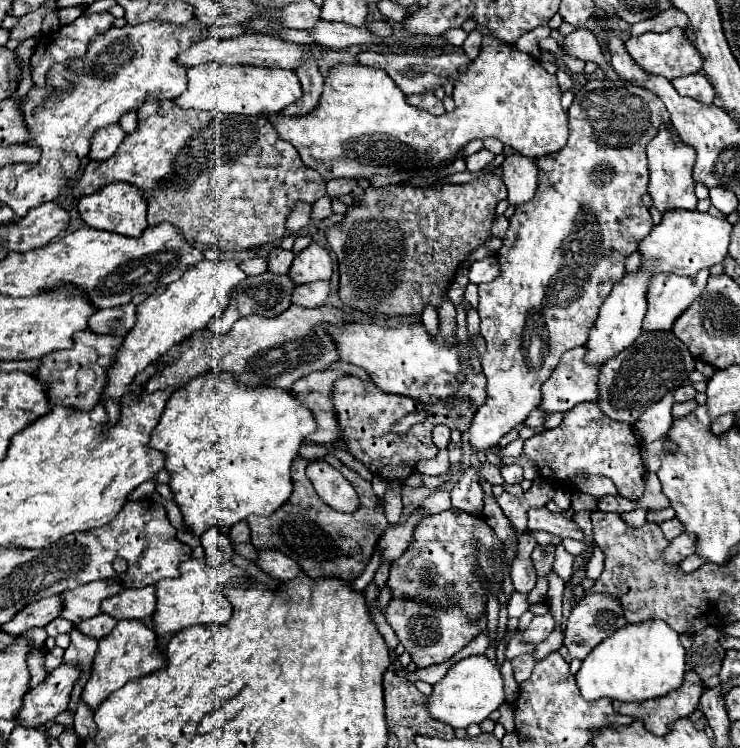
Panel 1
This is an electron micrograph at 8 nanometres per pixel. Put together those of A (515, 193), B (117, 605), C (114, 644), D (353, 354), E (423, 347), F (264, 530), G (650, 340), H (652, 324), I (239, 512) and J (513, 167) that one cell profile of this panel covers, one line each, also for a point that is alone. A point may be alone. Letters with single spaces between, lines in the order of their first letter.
A J
B
C
D E
F
G
H
I

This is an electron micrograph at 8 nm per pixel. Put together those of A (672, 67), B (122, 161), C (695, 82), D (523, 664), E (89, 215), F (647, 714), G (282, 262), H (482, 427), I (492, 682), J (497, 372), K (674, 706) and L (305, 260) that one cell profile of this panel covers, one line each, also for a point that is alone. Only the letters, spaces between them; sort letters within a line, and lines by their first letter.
A
B
C
D
E
F K
G
H J
I
L

